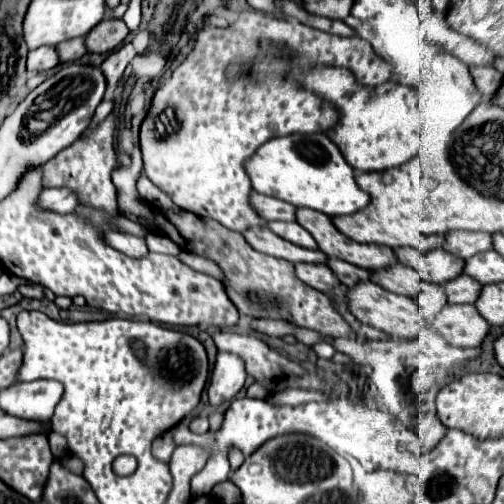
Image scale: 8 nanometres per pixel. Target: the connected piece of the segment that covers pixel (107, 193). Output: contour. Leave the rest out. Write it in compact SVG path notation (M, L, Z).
M113 116L103 120L97 126L97 132L91 132L87 138L79 138L69 148L61 150L53 160L41 166L41 186L43 188L69 188L75 192L77 202L97 210L105 210L111 216L117 216L117 190L111 182L111 172L117 166L117 156L113 150L115 124Z

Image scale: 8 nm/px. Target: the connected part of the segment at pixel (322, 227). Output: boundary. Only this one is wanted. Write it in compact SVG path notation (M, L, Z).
M297 208L295 214L297 214L297 222L315 238L319 250L331 258L341 258L365 270L379 270L397 262L389 246L353 242L351 238L343 236L333 228L333 222L329 216L317 210Z

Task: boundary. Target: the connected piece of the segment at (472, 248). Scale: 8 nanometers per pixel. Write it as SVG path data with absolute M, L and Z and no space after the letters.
M451 230L447 232L443 242L443 250L459 256L459 258L469 258L477 252L487 252L493 248L491 244L491 234L487 232L467 232L467 230Z

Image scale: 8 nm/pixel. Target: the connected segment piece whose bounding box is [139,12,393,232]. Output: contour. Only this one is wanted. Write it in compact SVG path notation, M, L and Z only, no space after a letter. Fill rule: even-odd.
M241 12L237 22L227 28L203 24L193 38L193 50L171 76L159 84L151 108L141 122L139 146L143 172L159 190L171 196L173 204L197 216L213 218L237 232L251 226L265 226L265 220L249 206L251 180L245 174L243 160L271 138L325 132L339 120L331 104L325 104L319 96L313 96L313 92L285 78L289 60L263 58L257 40L287 44L297 54L295 60L303 66L329 64L349 68L355 72L357 82L367 86L377 86L393 78L391 66L373 52L367 40L327 34L295 18L277 20L263 12ZM253 58L261 58L261 62L255 64L257 80L225 80L225 66L229 62Z

